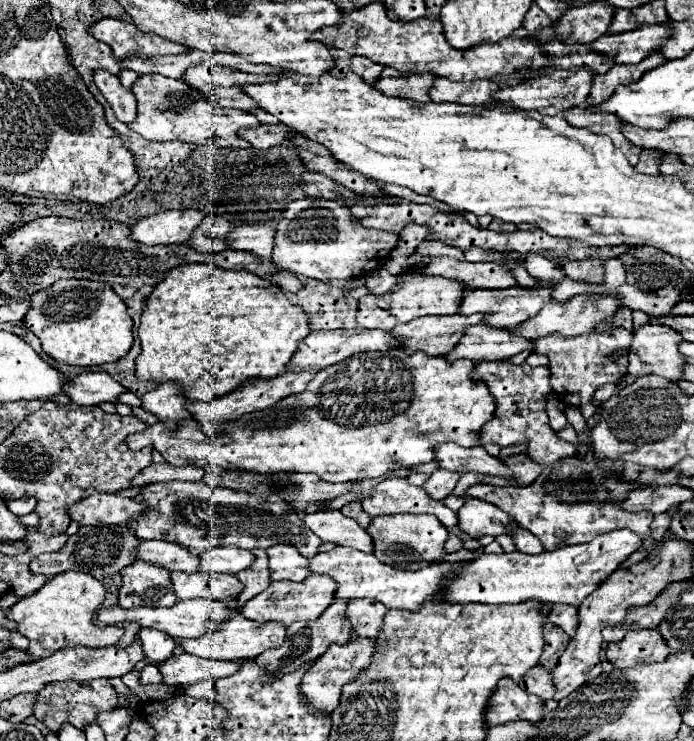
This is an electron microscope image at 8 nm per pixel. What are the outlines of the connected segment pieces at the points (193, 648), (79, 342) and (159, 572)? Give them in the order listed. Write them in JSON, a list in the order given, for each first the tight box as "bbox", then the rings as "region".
[{"bbox":[178,612,286,660],"region":[[[236,612],[236,616],[228,620],[228,624],[220,624],[220,628],[212,628],[212,632],[206,632],[204,636],[194,640],[178,640],[178,644],[182,646],[184,652],[206,660],[244,660],[244,658],[254,660],[260,652],[276,648],[276,644],[280,644],[280,640],[284,638],[284,632],[286,628],[278,622],[256,624],[252,620],[246,620],[240,612]]]},{"bbox":[26,280,134,366],"region":[[[58,280],[54,286],[44,288],[36,292],[32,298],[32,308],[26,314],[26,328],[34,332],[40,342],[44,352],[62,362],[62,364],[76,364],[76,366],[100,366],[106,362],[116,362],[132,348],[134,336],[132,336],[132,318],[128,314],[128,308],[124,300],[104,282],[92,282],[92,280]]]},{"bbox":[118,562,178,606],"region":[[[146,562],[126,566],[122,572],[122,586],[118,592],[118,606],[172,606],[178,602],[168,570]]]}]

